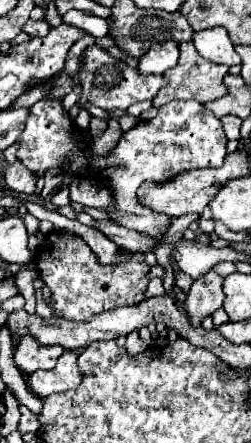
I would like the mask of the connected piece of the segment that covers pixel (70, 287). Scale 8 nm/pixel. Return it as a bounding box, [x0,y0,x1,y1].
[34,231,150,321]

